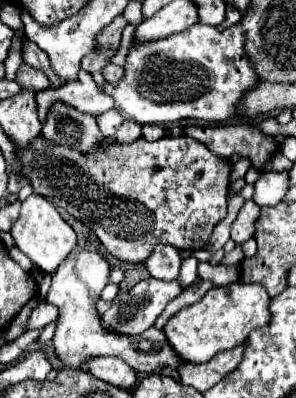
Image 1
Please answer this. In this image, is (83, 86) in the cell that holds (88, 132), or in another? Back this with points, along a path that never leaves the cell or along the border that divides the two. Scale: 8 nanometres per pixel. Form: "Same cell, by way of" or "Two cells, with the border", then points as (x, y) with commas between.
Two cells, with the border (42, 123), (47, 120), (47, 114), (51, 106), (57, 102), (62, 102), (67, 106), (77, 109), (79, 112), (96, 117)

